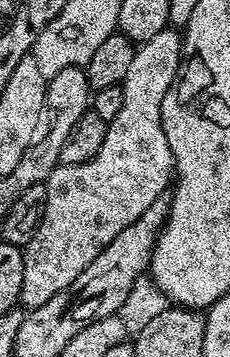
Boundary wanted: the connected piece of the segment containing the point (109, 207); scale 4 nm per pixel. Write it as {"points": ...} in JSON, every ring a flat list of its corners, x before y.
{"points":[[167,26,161,33,149,37,149,41,138,44,133,53,133,62,129,65,129,73,125,73,122,81,122,89,125,93,125,105,121,105,121,113,113,117,113,121,107,124,105,142,101,149,89,161,81,165,60,165,53,169,48,177,47,200,45,201,45,213,37,225,37,233,27,246,23,248,25,257,25,281,21,281,20,304,30,309,45,305,49,297,57,297,93,261,97,261,97,253,121,233,121,229,129,229,157,197,161,197,173,183,173,160,169,141,165,141,165,129,161,125,161,101,165,101,165,93,175,80,175,74,179,72,179,62,183,59,183,36,174,26]]}

